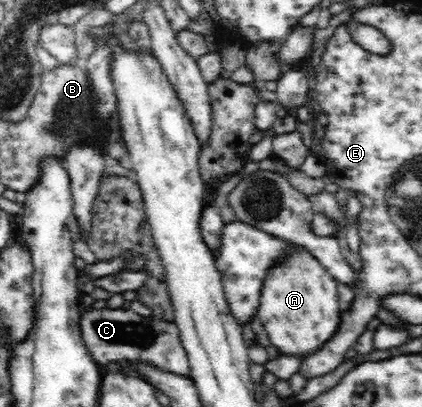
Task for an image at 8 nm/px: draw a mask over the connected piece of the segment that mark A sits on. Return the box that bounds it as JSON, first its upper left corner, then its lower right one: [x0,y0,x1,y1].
[257,253,342,357]

